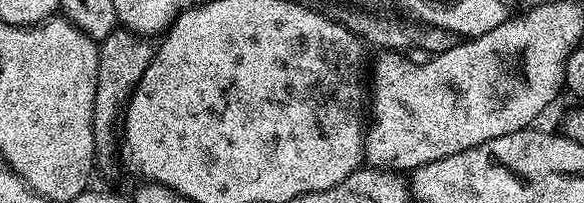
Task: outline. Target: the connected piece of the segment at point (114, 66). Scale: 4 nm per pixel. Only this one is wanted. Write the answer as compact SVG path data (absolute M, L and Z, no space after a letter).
M119 28L98 42L98 67L96 68L96 104L92 112L94 121L94 152L99 167L116 162L116 127L123 117L140 76L154 59L156 46L145 34Z

